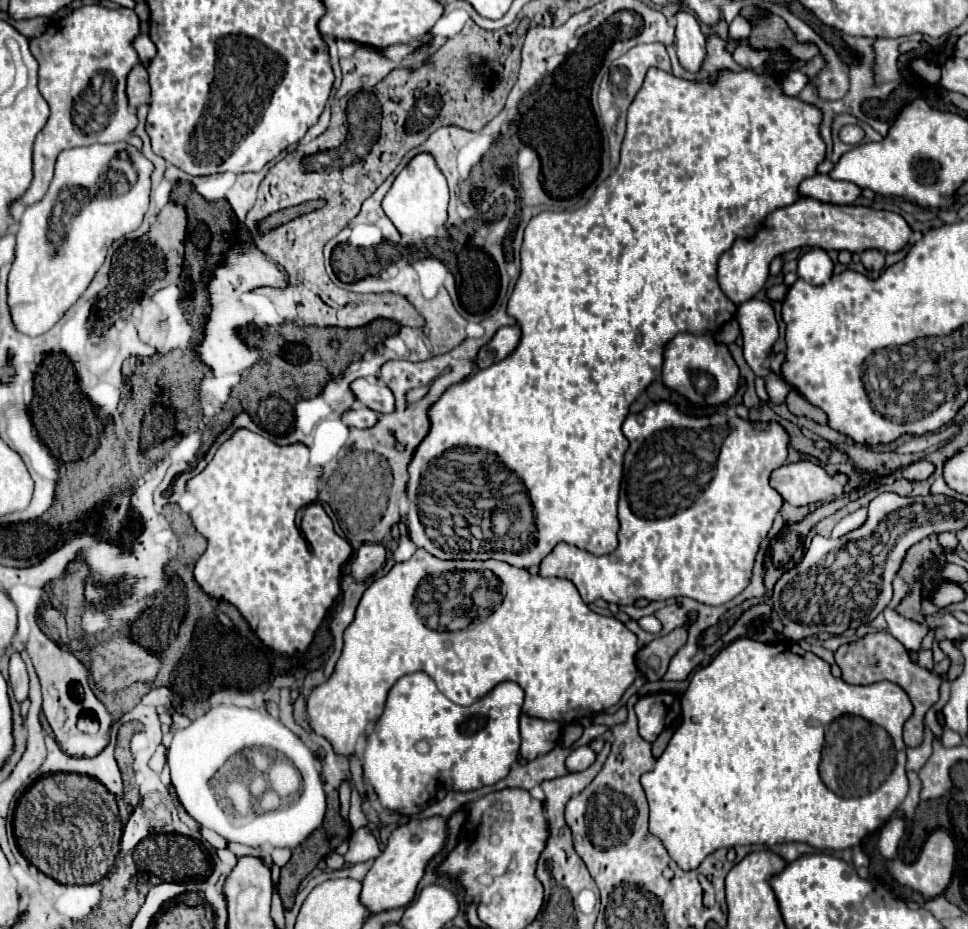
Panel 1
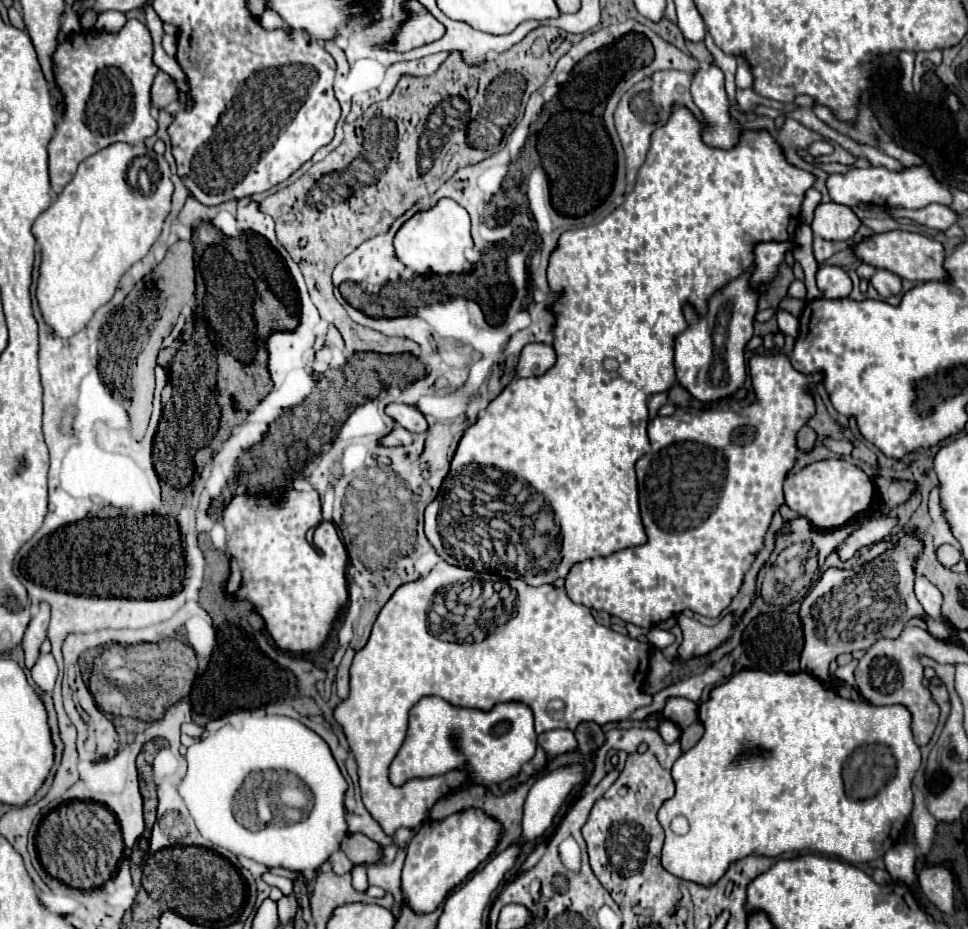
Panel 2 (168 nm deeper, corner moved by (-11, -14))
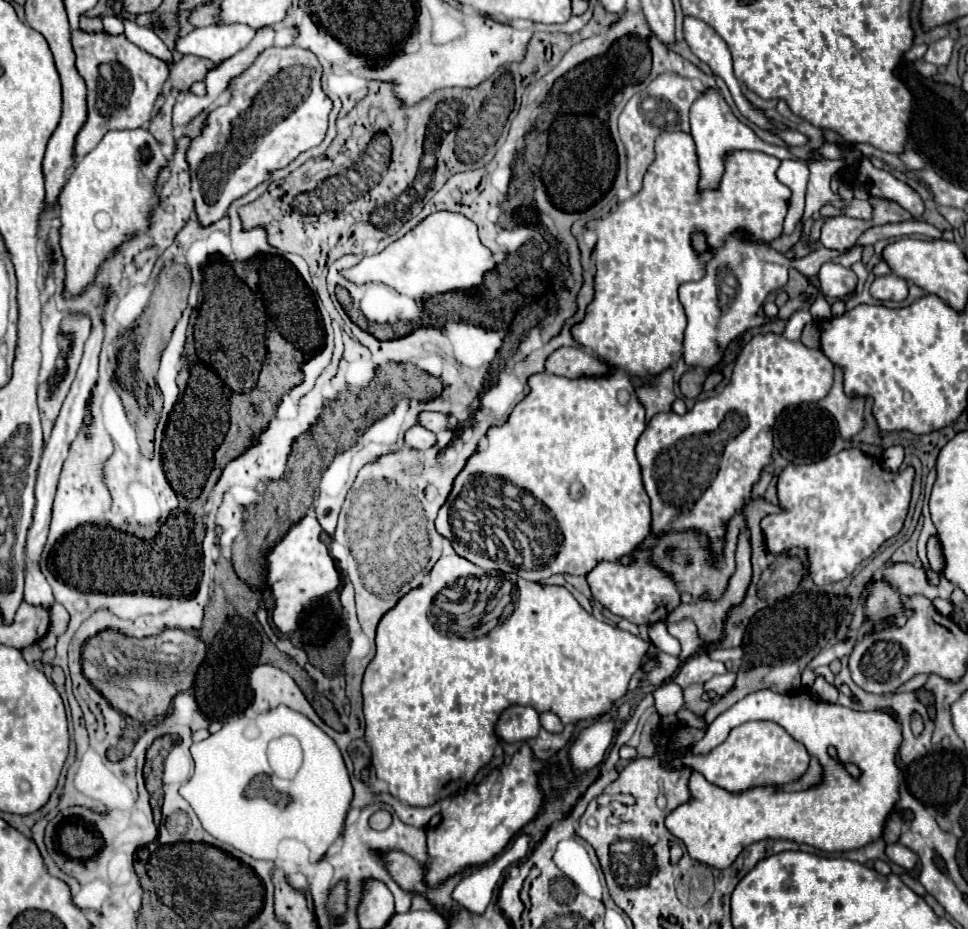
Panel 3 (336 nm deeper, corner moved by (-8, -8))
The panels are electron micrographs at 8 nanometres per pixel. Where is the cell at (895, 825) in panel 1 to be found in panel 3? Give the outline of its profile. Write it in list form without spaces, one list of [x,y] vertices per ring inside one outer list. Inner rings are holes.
[[[892,843],[892,845],[888,845],[886,855],[888,855],[890,861],[898,863],[900,867],[904,867],[904,869],[908,869],[908,871],[916,865],[916,855],[914,855],[908,847],[904,847],[904,845],[900,845],[900,843]]]

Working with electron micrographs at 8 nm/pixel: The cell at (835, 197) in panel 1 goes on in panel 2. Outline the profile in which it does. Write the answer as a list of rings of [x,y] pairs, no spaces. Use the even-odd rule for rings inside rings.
[[[835,201],[819,203],[815,207],[811,229],[815,235],[829,241],[847,241],[855,235],[861,221],[851,211],[851,207],[843,207]]]

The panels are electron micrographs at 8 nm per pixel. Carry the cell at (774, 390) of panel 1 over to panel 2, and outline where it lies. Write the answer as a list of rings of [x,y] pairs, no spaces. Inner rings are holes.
[[[783,353],[771,357],[753,355],[749,371],[759,401],[741,413],[719,409],[701,413],[701,417],[675,413],[649,421],[647,435],[651,451],[637,461],[639,507],[647,543],[609,557],[575,563],[565,577],[565,591],[573,603],[581,603],[595,611],[607,611],[639,627],[653,627],[685,609],[705,617],[719,617],[721,611],[729,607],[743,585],[745,573],[765,545],[765,535],[775,511],[785,503],[781,485],[797,463],[799,447],[795,447],[795,435],[815,415],[813,399],[805,389],[821,381],[821,375],[803,375],[795,371]]]

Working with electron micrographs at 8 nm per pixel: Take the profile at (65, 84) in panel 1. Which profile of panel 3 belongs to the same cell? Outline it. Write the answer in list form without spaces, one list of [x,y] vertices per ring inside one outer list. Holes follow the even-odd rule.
[[[76,29],[76,31],[72,31],[72,47],[76,53],[76,69],[80,71],[80,75],[84,77],[84,81],[88,85],[88,121],[76,137],[76,157],[80,157],[80,155],[86,155],[88,151],[92,151],[108,131],[136,129],[152,119],[156,99],[168,79],[168,65],[162,59],[158,59],[158,57],[142,51],[134,43],[130,43],[124,35],[112,37],[108,33],[86,33],[82,29]]]

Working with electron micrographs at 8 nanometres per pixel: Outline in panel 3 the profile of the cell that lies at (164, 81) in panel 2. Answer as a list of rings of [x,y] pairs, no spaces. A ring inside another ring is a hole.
[[[184,55],[182,61],[172,65],[168,85],[172,89],[186,91],[186,89],[190,89],[190,85],[194,81],[204,81],[206,73],[214,67],[218,67],[218,63],[214,63],[210,59],[202,59],[202,57],[196,57],[196,55]]]

